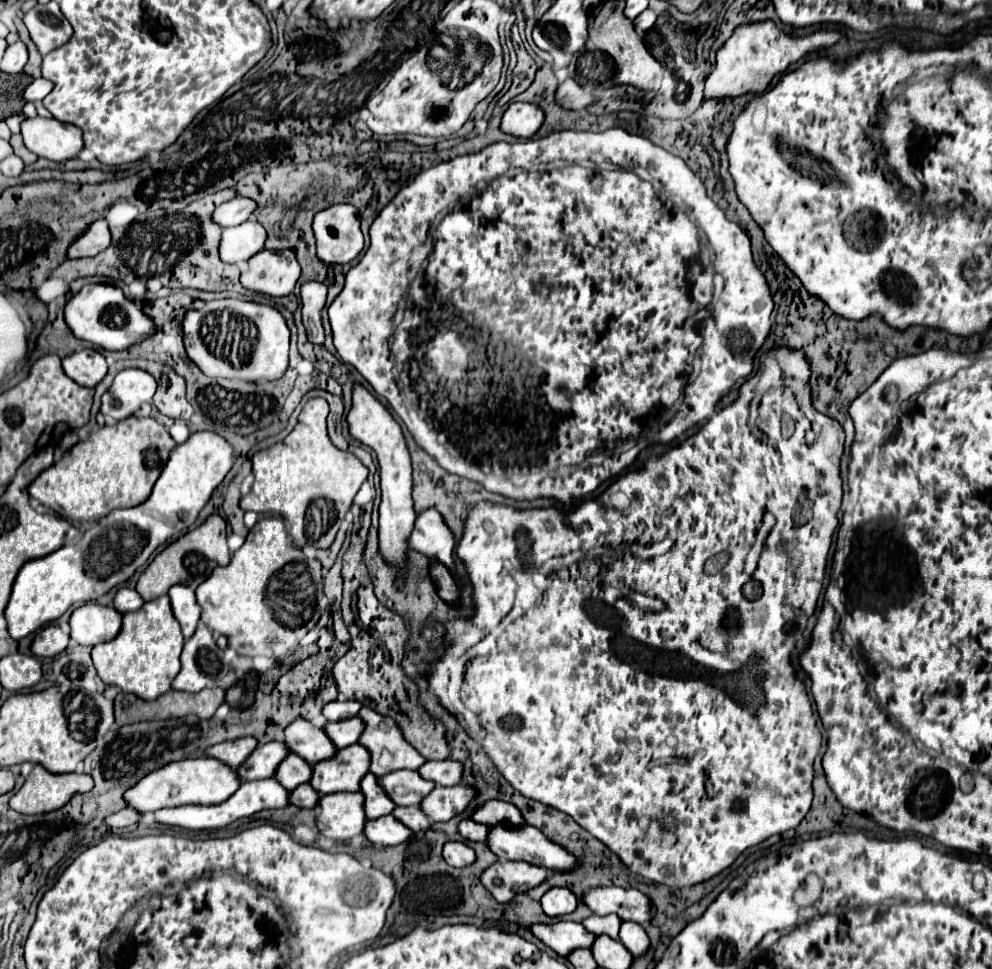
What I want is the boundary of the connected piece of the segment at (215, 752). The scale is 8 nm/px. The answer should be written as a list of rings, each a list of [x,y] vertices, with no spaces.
[[[245,736],[245,738],[237,738],[237,740],[231,740],[231,742],[221,742],[221,744],[211,746],[207,750],[207,756],[225,762],[231,768],[239,768],[249,758],[249,754],[257,748],[257,744],[259,744],[257,738]]]

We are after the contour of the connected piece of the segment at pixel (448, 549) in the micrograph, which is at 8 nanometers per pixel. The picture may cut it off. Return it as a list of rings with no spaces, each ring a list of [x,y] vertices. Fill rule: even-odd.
[[[435,508],[423,510],[417,516],[409,544],[413,550],[425,554],[429,560],[439,560],[455,574],[455,536],[453,532],[449,532],[443,516]]]

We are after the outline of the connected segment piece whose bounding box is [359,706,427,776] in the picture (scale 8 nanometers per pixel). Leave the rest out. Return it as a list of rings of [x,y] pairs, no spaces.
[[[361,708],[359,716],[365,722],[365,732],[359,744],[371,752],[371,772],[385,776],[395,770],[419,770],[427,760],[405,740],[395,720],[375,712],[373,708]]]

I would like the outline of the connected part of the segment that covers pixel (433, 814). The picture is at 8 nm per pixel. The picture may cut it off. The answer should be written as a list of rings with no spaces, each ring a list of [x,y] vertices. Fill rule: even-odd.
[[[437,786],[427,798],[421,802],[421,810],[433,820],[433,822],[447,822],[453,816],[467,810],[469,802],[475,798],[475,788],[467,786]]]

